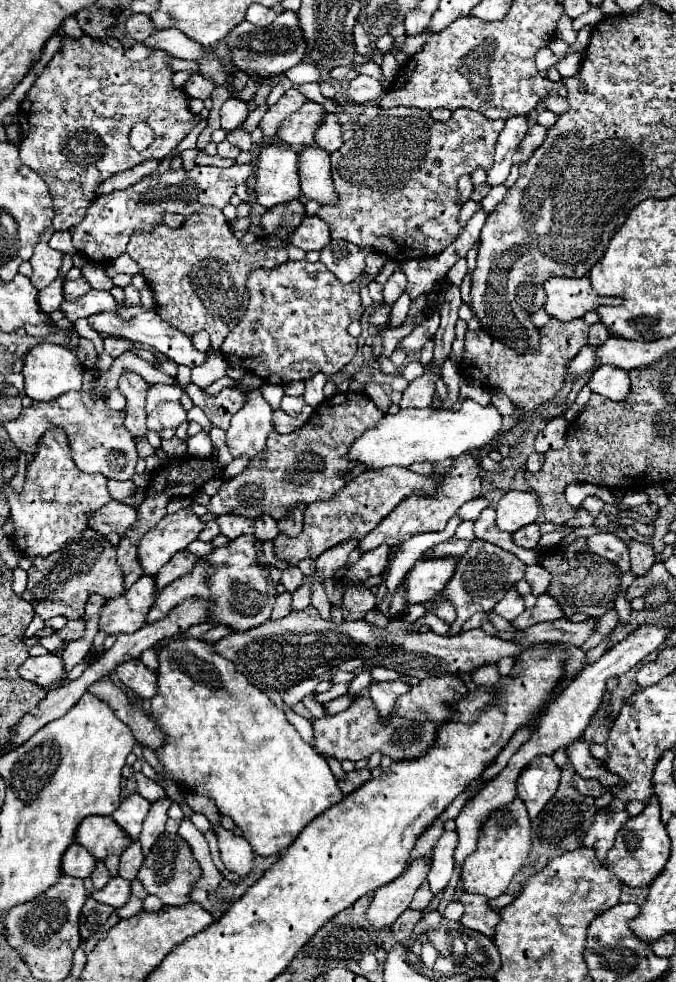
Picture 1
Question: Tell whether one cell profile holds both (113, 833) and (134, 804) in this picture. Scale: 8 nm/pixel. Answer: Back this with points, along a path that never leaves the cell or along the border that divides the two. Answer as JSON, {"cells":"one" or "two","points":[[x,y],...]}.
{"cells":"two","points":[[111,815],[111,817],[114,818],[114,820],[124,829],[124,832],[126,832],[126,834],[128,834],[128,836],[133,841]]}

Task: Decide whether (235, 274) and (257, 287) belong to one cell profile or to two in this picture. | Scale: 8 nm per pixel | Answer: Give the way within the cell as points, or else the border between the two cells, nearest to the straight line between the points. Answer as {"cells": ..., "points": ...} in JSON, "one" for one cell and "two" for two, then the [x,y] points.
{"cells":"two","points":[[229,334],[243,318],[249,304],[246,288],[248,274],[256,268],[271,269],[271,267],[279,266],[289,259]]}

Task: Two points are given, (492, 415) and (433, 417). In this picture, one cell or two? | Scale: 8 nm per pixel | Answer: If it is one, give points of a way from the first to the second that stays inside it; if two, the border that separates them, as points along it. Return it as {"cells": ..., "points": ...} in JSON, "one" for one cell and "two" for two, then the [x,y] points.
{"cells":"one","points":[[456,428]]}

